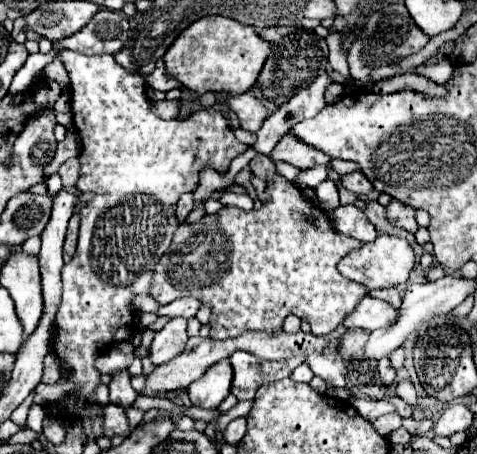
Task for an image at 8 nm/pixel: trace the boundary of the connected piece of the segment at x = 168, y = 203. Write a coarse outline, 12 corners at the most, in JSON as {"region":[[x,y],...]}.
{"region":[[63,53],[81,137],[53,351],[89,419],[181,193],[247,145],[215,107],[151,113],[113,55]]}

